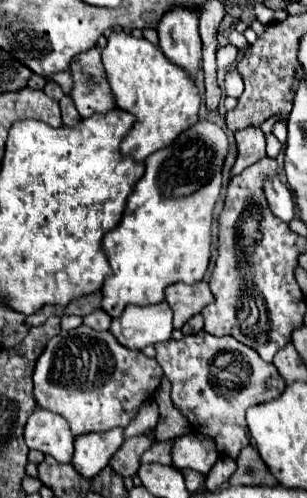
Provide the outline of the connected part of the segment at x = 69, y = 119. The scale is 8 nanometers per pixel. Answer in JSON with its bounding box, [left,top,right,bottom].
[60,95,80,127]

